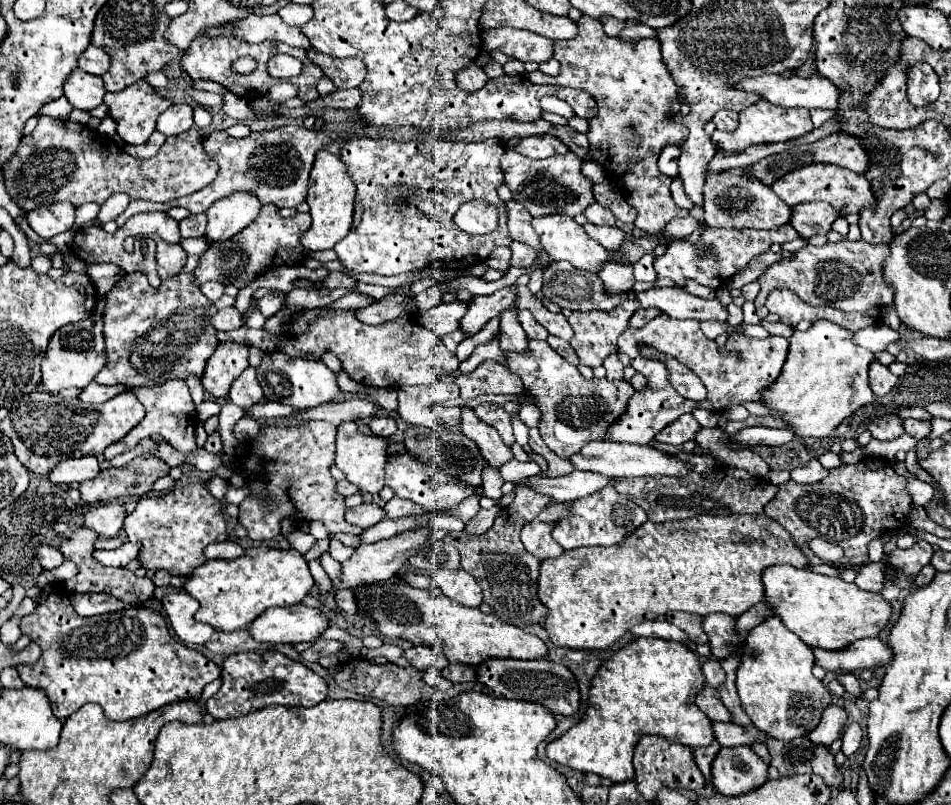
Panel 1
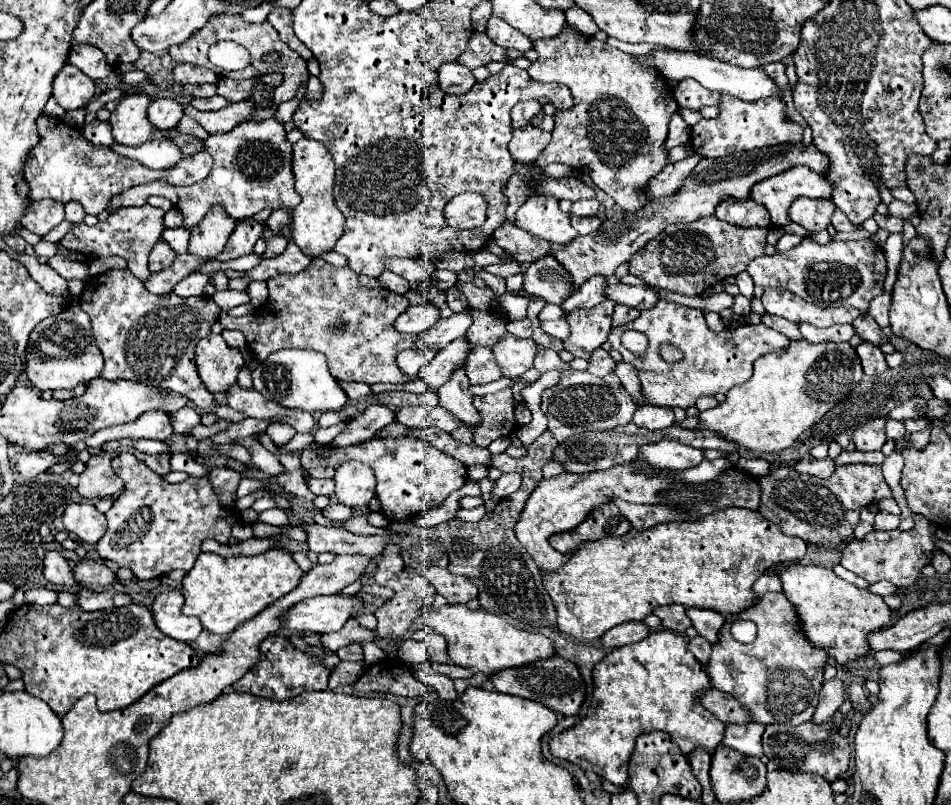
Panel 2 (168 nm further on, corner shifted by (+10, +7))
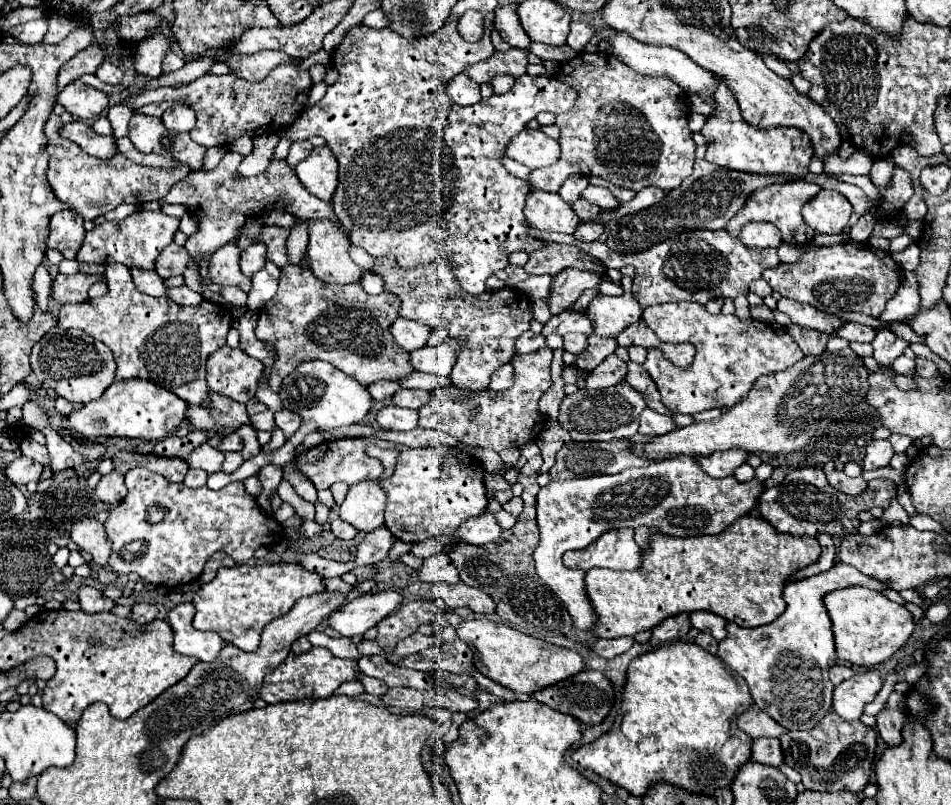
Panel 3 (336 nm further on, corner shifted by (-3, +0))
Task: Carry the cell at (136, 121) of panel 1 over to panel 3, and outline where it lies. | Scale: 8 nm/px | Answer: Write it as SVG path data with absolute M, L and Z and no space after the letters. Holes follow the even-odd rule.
M135 113L129 121L129 139L141 153L159 153L177 157L191 171L203 169L207 147L197 145L189 133L169 135L159 117Z

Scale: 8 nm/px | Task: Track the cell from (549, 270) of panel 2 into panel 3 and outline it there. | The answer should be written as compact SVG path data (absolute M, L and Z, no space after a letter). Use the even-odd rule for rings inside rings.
M541 275L541 277L529 277L527 281L519 283L517 287L529 295L531 299L539 299L539 297L549 297L551 293L551 285L553 285L553 275Z

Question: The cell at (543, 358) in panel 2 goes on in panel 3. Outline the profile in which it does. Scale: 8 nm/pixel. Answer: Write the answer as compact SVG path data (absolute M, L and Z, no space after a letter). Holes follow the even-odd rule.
M621 381L609 389L579 389L567 395L559 407L559 425L569 431L573 441L607 441L629 439L639 429L639 413L645 409L643 397L627 383Z

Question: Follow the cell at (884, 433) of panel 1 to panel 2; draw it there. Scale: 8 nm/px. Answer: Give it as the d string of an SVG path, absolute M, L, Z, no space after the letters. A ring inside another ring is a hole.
M876 418L860 428L854 430L852 442L856 446L856 450L860 452L872 452L872 450L880 450L886 442L886 434L884 434L884 420Z

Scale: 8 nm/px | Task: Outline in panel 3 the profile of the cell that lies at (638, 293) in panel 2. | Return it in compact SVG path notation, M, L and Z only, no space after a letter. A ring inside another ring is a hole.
M625 293L621 297L599 295L589 303L587 313L593 319L593 329L597 335L603 337L617 337L621 329L629 327L631 323L641 321L643 307L635 299L635 295Z

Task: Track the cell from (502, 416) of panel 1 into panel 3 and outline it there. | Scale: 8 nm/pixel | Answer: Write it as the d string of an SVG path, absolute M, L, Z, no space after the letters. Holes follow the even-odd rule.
M549 347L539 349L537 353L521 355L517 353L511 361L513 365L513 385L507 391L479 391L469 393L463 399L449 399L443 395L443 389L451 387L445 383L439 387L431 401L419 411L419 425L427 429L439 429L467 445L479 445L493 451L503 451L507 447L523 447L529 441L535 441L546 424L546 417L539 413L538 403L541 395L551 387L551 359L553 351Z

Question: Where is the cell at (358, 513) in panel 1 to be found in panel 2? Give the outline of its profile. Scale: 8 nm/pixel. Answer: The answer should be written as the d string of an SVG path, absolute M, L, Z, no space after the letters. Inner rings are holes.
M334 502L334 504L328 504L328 506L322 510L322 514L324 514L328 520L332 520L332 522L346 522L346 520L352 518L352 508Z

